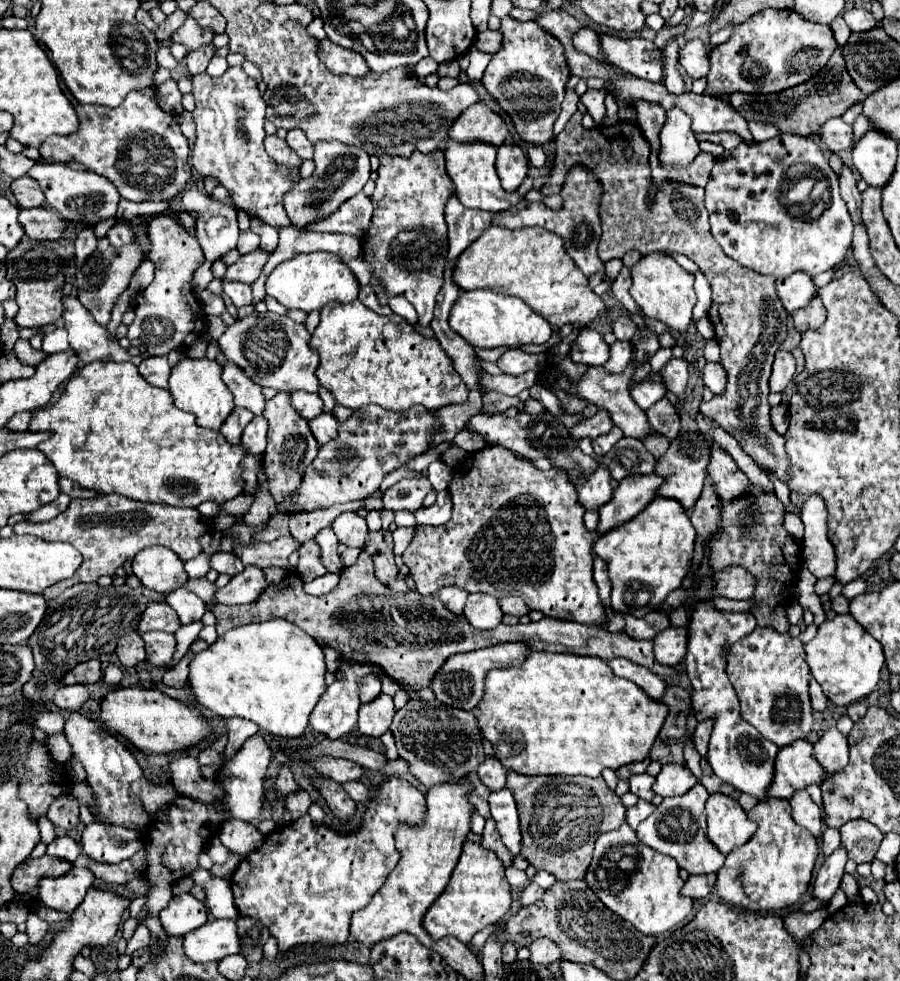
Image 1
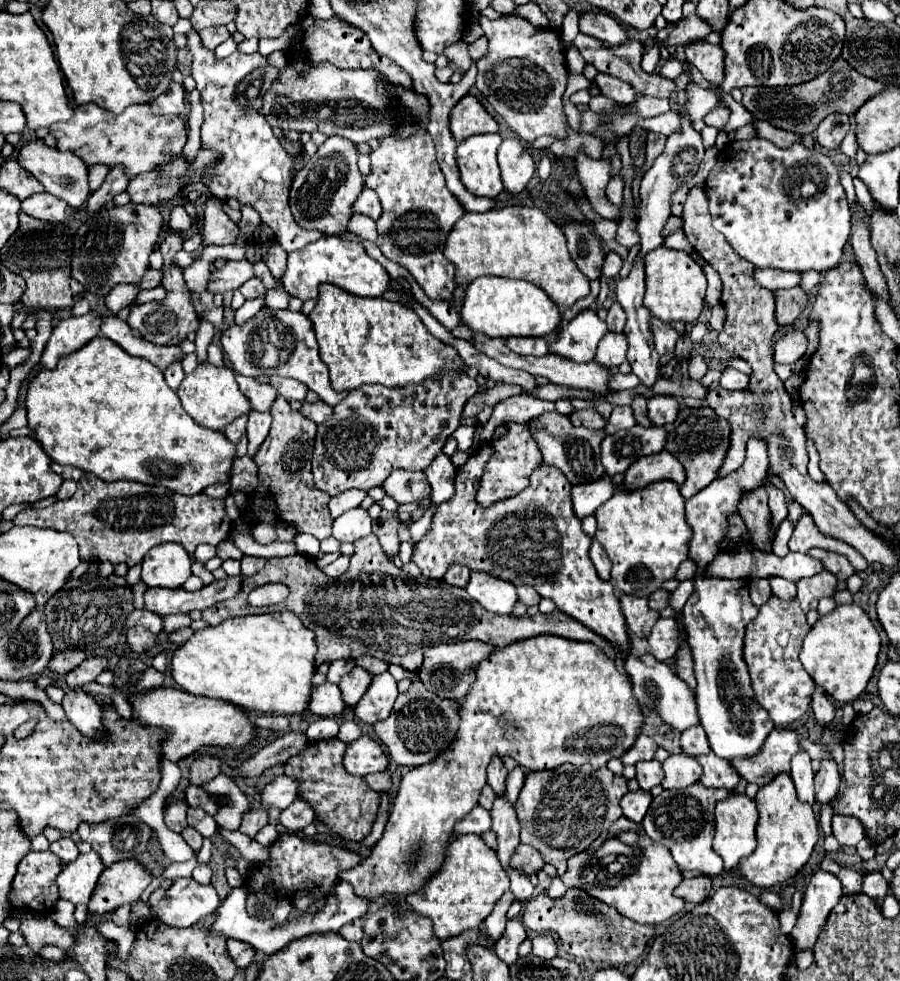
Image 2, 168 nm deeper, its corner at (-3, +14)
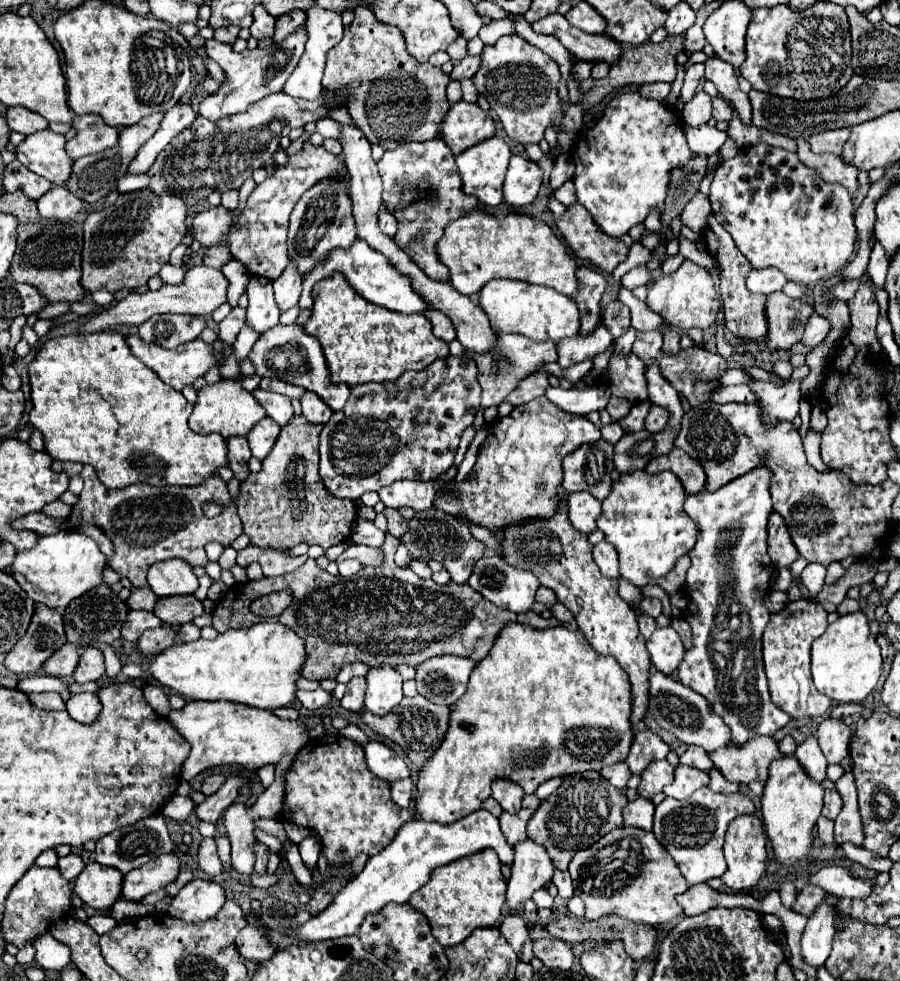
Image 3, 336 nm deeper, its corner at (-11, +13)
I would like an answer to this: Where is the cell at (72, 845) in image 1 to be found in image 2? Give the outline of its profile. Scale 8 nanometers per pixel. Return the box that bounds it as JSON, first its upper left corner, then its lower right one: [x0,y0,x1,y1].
[50,836,80,864]

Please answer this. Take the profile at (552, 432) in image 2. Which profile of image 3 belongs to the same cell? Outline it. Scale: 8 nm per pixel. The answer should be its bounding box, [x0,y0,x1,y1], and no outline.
[562,439,612,499]

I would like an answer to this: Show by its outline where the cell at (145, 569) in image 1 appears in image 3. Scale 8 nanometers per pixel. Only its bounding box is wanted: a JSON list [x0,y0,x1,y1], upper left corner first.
[148,559,198,597]

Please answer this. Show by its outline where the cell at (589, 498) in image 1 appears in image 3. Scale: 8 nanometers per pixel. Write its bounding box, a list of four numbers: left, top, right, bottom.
[566,491,602,533]

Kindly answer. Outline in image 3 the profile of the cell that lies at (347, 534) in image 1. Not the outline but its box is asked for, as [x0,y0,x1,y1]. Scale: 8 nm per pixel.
[350,517,384,547]

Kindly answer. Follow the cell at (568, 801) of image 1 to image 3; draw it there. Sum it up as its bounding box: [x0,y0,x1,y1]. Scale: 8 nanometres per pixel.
[528,773,626,871]

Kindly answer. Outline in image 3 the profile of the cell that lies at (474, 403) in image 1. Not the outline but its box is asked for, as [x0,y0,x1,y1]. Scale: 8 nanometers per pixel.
[506,371,550,405]

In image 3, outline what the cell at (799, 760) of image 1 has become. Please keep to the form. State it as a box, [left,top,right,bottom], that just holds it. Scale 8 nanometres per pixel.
[712,737,784,783]

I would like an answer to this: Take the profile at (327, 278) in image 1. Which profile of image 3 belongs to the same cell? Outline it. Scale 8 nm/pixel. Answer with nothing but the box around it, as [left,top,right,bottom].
[298,239,428,313]

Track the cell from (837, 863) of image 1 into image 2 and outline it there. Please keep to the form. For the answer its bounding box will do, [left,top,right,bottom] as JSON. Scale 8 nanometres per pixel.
[790,870,842,950]

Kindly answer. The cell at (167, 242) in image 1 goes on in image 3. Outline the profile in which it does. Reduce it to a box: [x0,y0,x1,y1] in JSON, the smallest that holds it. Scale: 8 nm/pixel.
[138,313,206,349]

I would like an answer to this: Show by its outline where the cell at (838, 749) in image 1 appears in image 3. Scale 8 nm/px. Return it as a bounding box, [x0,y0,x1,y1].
[822,789,842,819]

